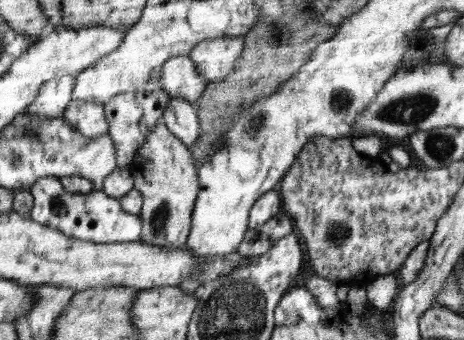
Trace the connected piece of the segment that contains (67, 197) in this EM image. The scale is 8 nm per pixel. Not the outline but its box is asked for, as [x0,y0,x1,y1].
[29,177,143,244]

